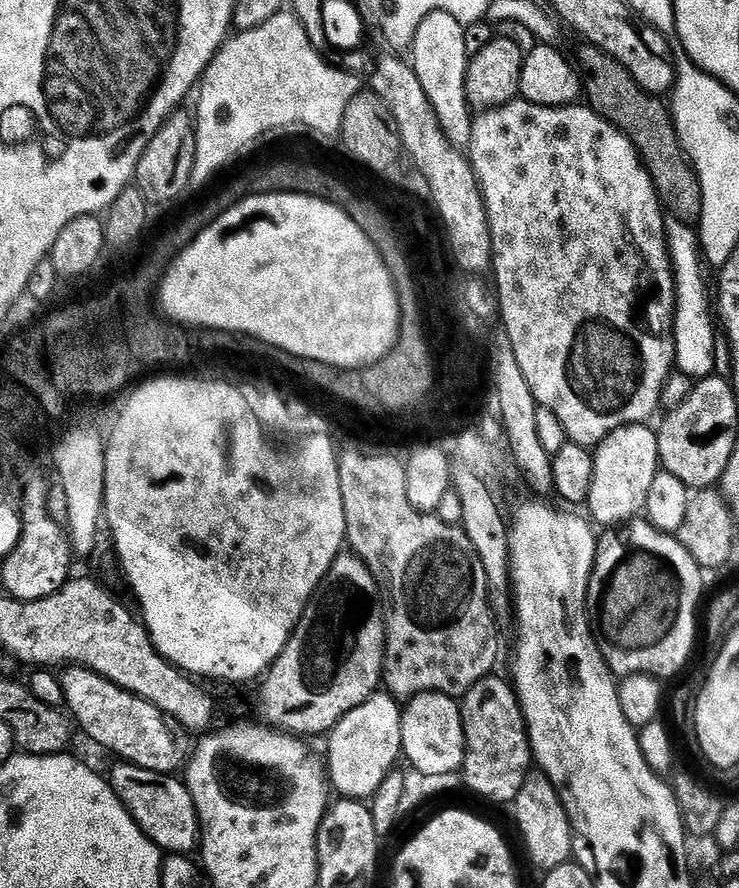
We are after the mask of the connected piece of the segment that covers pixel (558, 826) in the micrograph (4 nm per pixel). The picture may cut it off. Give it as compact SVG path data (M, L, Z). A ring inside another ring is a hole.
M536 775L529 778L522 786L520 793L514 797L514 804L516 804L516 824L520 827L520 836L524 839L524 848L528 851L529 858L532 859L538 867L544 868L543 870L551 870L563 864L567 864L573 859L573 830L571 820L561 800L561 793L546 775Z

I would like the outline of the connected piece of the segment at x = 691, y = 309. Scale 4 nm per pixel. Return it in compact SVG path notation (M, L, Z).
M672 219L665 225L669 256L672 260L673 281L676 289L673 313L673 345L676 351L675 367L681 375L691 379L704 379L715 373L716 336L714 318L710 316L706 286L702 276L702 258L697 231L690 225Z

